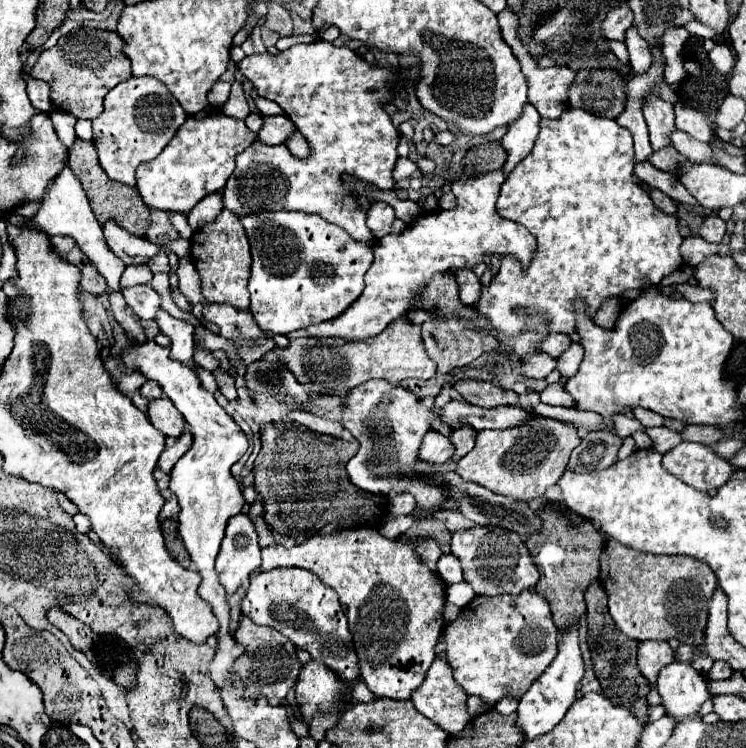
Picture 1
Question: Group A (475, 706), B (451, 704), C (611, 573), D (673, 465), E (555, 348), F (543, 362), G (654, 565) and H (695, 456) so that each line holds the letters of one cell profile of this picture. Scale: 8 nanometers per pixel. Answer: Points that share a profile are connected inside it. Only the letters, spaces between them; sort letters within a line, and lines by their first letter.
A
B
C G
D H
E
F

